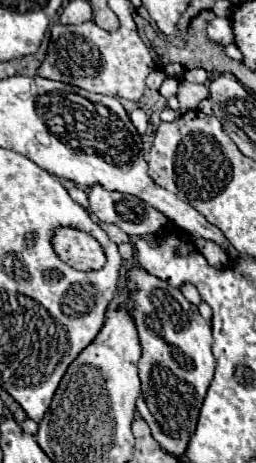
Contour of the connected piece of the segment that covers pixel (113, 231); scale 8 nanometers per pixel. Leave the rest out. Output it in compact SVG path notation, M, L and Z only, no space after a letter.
M99 223L99 225L107 231L107 235L111 237L111 241L115 241L117 245L119 245L119 243L131 243L131 241L133 241L133 239L131 239L125 231L121 231L117 225L109 225L109 223Z

